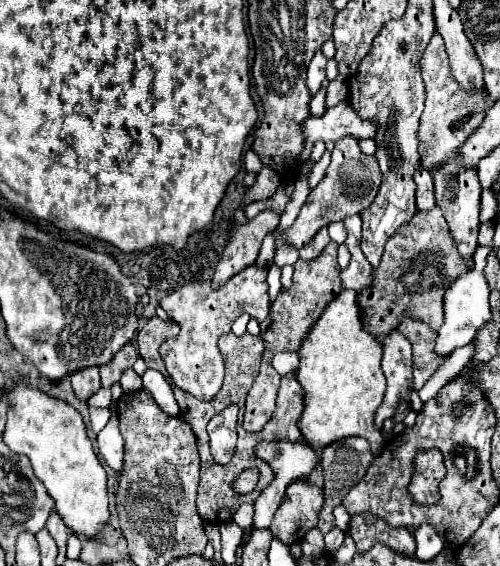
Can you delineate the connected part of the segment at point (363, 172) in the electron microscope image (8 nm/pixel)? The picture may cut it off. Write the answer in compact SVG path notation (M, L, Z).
M344 136L342 140L336 142L336 146L332 150L332 162L330 162L324 178L320 180L320 184L310 192L296 222L288 230L284 230L282 234L276 236L276 248L282 242L290 242L296 248L302 248L304 244L308 244L312 240L312 236L322 226L328 226L330 222L338 222L344 216L352 216L352 214L366 210L366 206L372 204L372 200L380 188L380 182L382 182L382 172L378 170L378 160L360 150L358 138Z

